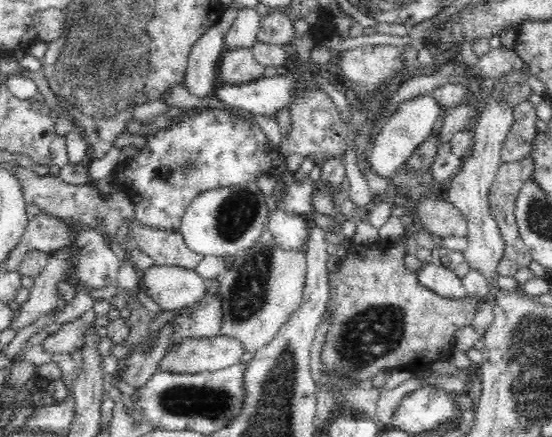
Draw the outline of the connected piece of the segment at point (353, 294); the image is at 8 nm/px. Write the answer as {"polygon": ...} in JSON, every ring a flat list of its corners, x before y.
{"polygon":[[394,243,391,248,369,248,353,244,345,257,337,261,329,272,329,302,333,323,326,334,325,343,319,354,322,365,330,371,343,371,353,379,373,379,381,370,407,369,414,374,428,369,434,362,447,359,453,351,453,338,465,326,474,322,476,308,485,299,467,296,463,300,453,300,439,296,429,287,423,286,417,273,405,266,405,243]]}

